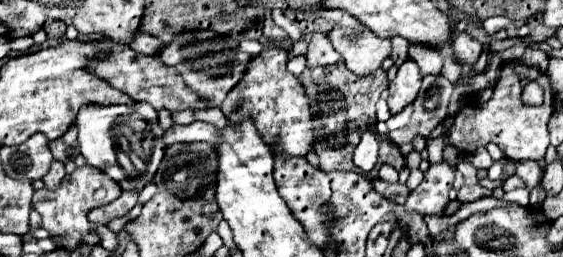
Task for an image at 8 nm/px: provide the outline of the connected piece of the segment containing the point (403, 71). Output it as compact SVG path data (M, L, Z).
M408 59L400 69L396 79L390 83L390 97L388 97L388 107L390 113L396 115L400 113L406 105L414 103L418 97L422 85L422 75L418 71L418 65L414 65L412 59Z

